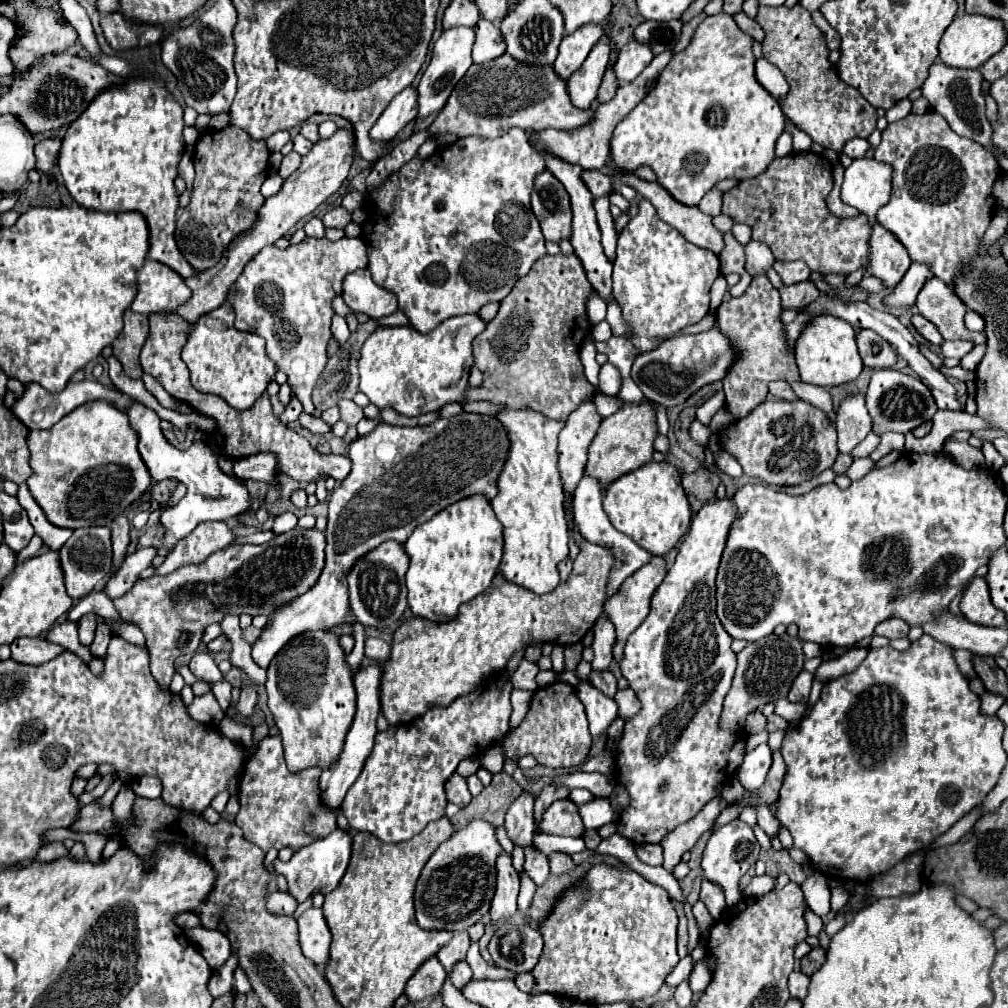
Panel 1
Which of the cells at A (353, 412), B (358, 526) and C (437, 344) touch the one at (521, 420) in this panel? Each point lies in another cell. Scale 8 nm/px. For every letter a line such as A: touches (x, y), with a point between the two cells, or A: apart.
A: apart
B: touches (507, 453)
C: apart

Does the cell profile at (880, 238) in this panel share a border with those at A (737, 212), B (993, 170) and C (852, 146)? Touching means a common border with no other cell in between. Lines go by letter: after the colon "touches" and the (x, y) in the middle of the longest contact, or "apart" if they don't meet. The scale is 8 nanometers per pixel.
A: touches (869, 249)
B: touches (897, 238)
C: apart

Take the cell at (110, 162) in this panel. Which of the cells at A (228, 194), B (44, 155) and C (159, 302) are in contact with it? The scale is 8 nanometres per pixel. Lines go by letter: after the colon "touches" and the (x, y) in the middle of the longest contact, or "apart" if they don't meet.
A: touches (178, 247)
B: touches (59, 150)
C: touches (167, 266)

